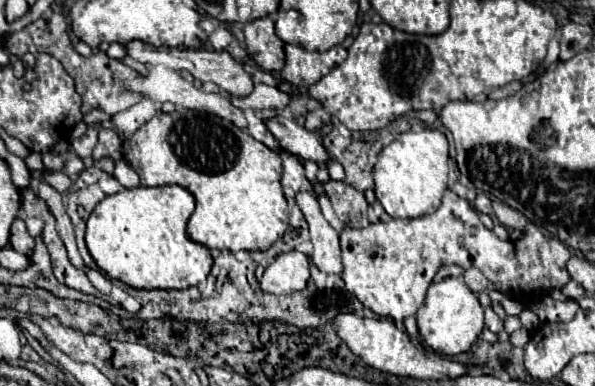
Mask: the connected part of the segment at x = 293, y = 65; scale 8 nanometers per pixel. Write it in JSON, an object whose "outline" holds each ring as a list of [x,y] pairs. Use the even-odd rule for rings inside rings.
{"outline":[[[286,44],[286,66],[282,68],[282,78],[298,88],[308,88],[326,76],[334,66],[346,60],[346,50],[334,46],[326,52],[310,52],[296,44]]]}

